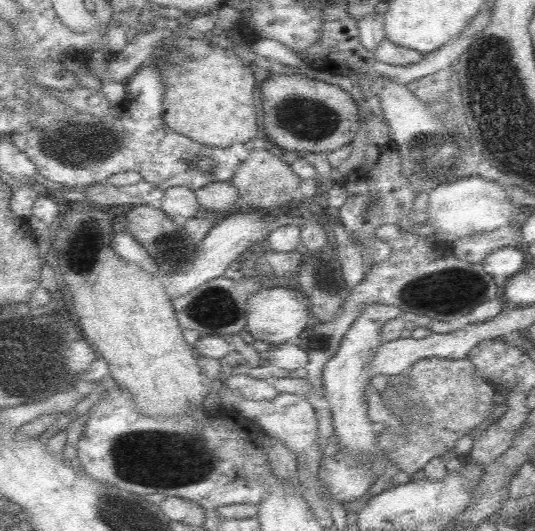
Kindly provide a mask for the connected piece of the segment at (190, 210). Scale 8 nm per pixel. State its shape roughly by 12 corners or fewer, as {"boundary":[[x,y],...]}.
{"boundary":[[169,187],[161,207],[170,218],[187,222],[203,211],[195,191]]}

